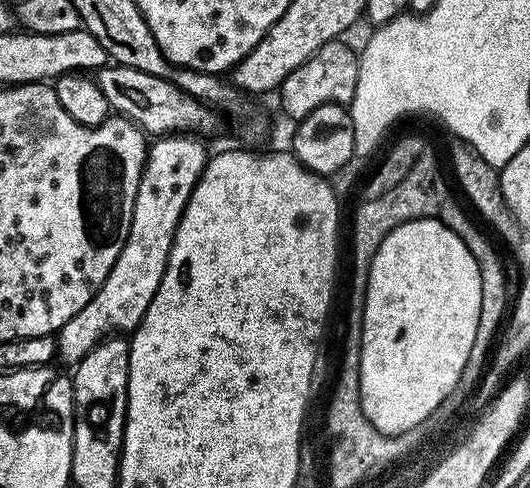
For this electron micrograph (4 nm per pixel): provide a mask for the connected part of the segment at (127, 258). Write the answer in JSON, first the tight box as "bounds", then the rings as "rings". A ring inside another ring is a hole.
{"bounds":[56,135,208,367],"rings":[[[162,135],[149,146],[146,166],[132,207],[132,223],[128,239],[108,271],[108,279],[92,295],[92,299],[56,334],[56,353],[70,367],[78,364],[92,347],[111,335],[130,335],[138,328],[148,311],[148,303],[156,299],[156,291],[168,263],[170,244],[178,230],[178,220],[200,179],[208,160],[205,140],[194,135]]]}

